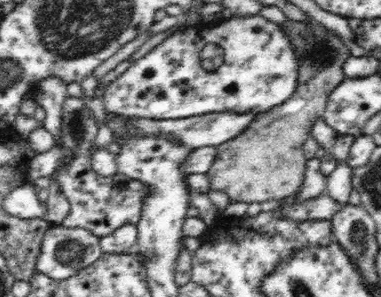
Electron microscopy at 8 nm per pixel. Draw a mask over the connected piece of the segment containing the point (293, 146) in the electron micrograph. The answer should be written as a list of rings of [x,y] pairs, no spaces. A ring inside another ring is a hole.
[[[308,17],[302,22],[288,19],[281,24],[281,29],[286,32],[290,39],[298,61],[297,89],[286,102],[270,108],[269,111],[257,114],[255,119],[244,129],[244,132],[236,138],[223,142],[217,146],[214,162],[205,172],[207,174],[209,190],[220,190],[229,196],[231,202],[259,202],[265,206],[277,201],[292,198],[300,189],[306,170],[306,159],[302,145],[310,138],[310,130],[314,122],[323,116],[326,110],[326,102],[330,92],[347,76],[344,74],[344,62],[351,56],[350,48],[346,46],[344,39],[337,36],[330,29],[321,26],[314,19]]]

